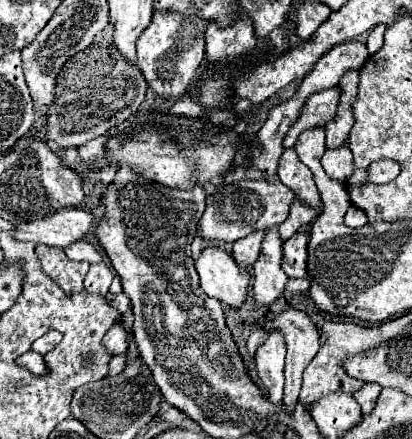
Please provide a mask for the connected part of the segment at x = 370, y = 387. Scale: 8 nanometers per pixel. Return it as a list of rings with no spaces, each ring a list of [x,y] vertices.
[[[365,383],[361,389],[357,389],[357,391],[353,393],[355,401],[361,405],[363,415],[367,415],[367,413],[375,407],[375,401],[377,401],[377,397],[379,397],[379,391],[381,391],[381,387],[379,387],[379,385]]]

